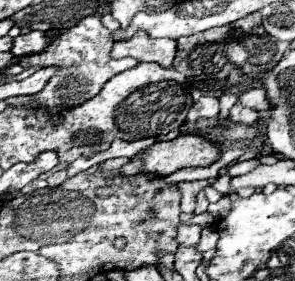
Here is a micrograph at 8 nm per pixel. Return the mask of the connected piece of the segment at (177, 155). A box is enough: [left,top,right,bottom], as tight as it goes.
[142,134,222,176]

